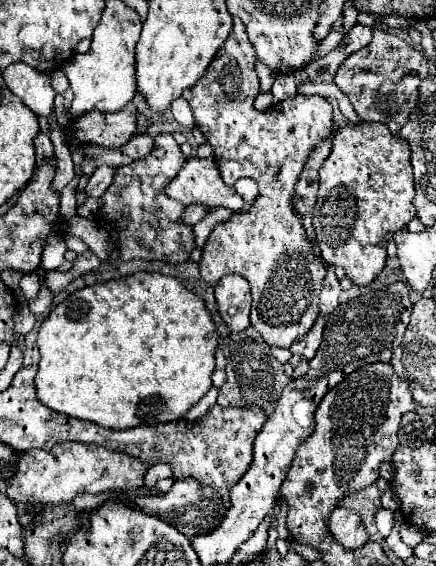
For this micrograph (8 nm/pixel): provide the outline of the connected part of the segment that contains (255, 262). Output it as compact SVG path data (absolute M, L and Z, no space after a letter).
M233 19L233 29L225 45L215 53L215 59L209 63L205 75L193 85L191 89L185 89L183 97L189 101L189 107L195 117L195 125L201 129L201 133L207 137L207 143L213 147L217 167L221 171L221 179L225 185L233 187L237 179L251 177L259 185L259 197L253 203L249 211L237 213L227 221L219 221L205 247L203 247L203 259L199 261L199 271L203 281L209 287L215 287L223 275L241 275L249 281L251 293L253 293L253 307L251 307L251 325L261 333L261 337L269 345L277 347L291 347L293 341L301 341L305 333L313 327L315 319L319 317L319 293L323 289L325 279L325 261L315 253L311 239L305 233L303 221L297 215L297 209L293 209L293 195L295 195L295 183L297 177L303 171L303 165L315 149L317 141L323 141L329 133L329 127L333 125L333 109L329 101L321 95L295 95L293 99L285 99L281 103L275 103L267 111L257 111L253 107L255 97L259 95L259 79L255 73L255 59L253 45L247 39L245 25L241 19Z

